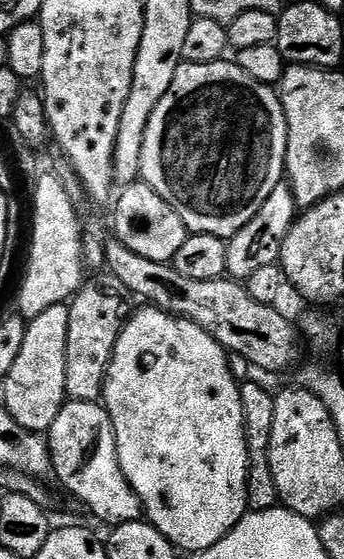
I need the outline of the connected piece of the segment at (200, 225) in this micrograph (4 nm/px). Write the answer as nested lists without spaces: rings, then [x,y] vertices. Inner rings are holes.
[[[233,61],[188,62],[175,69],[168,90],[148,116],[138,173],[141,181],[168,204],[190,234],[211,234],[223,240],[233,238],[250,221],[254,197],[263,193],[262,181],[270,162],[270,118],[261,100],[249,88],[246,73]]]

